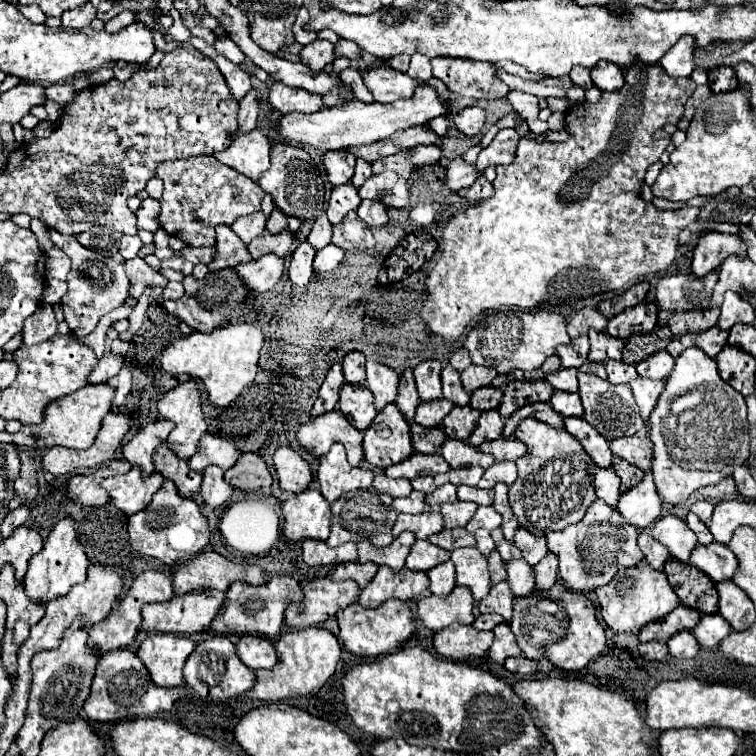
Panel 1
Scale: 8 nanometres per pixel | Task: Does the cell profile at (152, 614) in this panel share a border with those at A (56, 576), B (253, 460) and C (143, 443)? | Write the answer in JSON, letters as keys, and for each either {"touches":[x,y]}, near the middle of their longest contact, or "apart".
{"A":"apart","B":"apart","C":"apart"}

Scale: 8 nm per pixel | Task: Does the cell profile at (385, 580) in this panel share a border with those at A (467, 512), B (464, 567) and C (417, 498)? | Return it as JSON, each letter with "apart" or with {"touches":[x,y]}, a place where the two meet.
{"A":"apart","B":"apart","C":"apart"}

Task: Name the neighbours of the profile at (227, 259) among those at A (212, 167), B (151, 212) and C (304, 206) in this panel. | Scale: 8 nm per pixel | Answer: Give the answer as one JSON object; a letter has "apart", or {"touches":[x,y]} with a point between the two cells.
{"A":{"touches":[215,229]},"B":"apart","C":"apart"}

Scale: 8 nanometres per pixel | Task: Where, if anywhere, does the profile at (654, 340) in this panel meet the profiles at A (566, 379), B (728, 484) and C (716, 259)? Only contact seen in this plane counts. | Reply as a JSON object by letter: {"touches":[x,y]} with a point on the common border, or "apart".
{"A":"apart","B":"apart","C":"apart"}

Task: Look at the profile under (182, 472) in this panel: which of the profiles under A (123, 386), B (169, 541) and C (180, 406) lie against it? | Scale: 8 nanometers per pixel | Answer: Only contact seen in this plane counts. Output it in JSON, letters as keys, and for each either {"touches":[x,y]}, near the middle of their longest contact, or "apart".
{"A":"apart","B":{"touches":[177,488]},"C":{"touches":[174,452]}}

